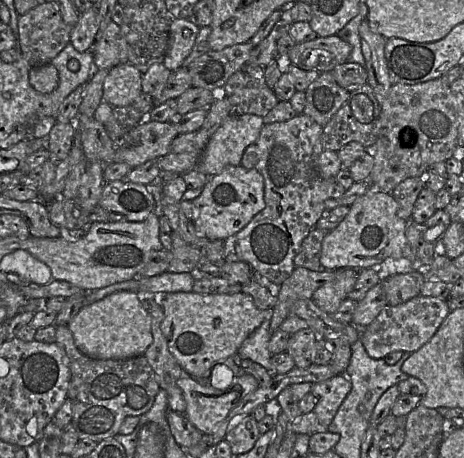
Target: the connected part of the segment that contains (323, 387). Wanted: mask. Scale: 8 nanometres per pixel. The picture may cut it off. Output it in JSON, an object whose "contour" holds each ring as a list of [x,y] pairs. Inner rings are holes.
{"contour":[[[344,374],[328,380],[312,383],[311,393],[316,398],[314,412],[318,419],[316,432],[327,432],[337,411],[350,393],[352,384]]]}

